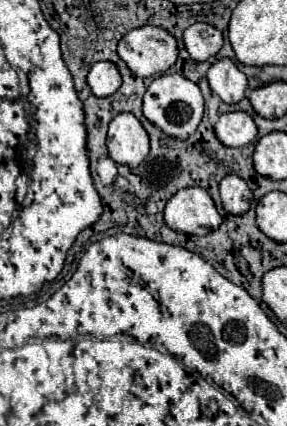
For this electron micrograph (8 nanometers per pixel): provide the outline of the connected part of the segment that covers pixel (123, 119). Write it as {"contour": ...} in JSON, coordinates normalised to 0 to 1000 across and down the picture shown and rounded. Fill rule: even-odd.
{"contour":[[[415,265],[380,289],[380,369],[401,383],[477,392],[519,364],[519,322],[463,265]]]}

